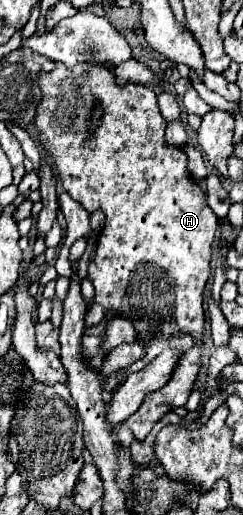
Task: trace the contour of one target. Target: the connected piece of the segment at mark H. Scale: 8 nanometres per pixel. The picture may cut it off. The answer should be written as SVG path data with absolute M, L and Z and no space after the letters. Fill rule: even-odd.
M83 62L73 68L65 68L65 64L55 64L53 72L41 74L41 92L43 102L41 110L37 110L35 126L41 136L43 152L53 164L59 182L73 200L77 200L89 214L95 210L105 212L105 224L97 238L97 252L89 264L89 278L95 286L95 304L87 312L85 326L99 324L105 314L113 310L135 324L141 344L147 344L153 338L171 338L179 334L191 334L195 338L195 346L183 354L167 386L157 394L149 394L141 408L125 420L135 440L141 442L151 432L153 424L159 422L167 412L187 404L187 398L195 386L199 374L199 356L203 348L201 330L205 324L203 288L209 278L211 246L219 220L207 206L203 190L191 182L183 148L165 144L167 122L161 116L157 96L149 86L127 84L119 88L115 84L111 64ZM53 86L59 86L63 90L63 96L57 104L53 104ZM97 102L103 106L103 120L99 128L89 134L87 122Z

